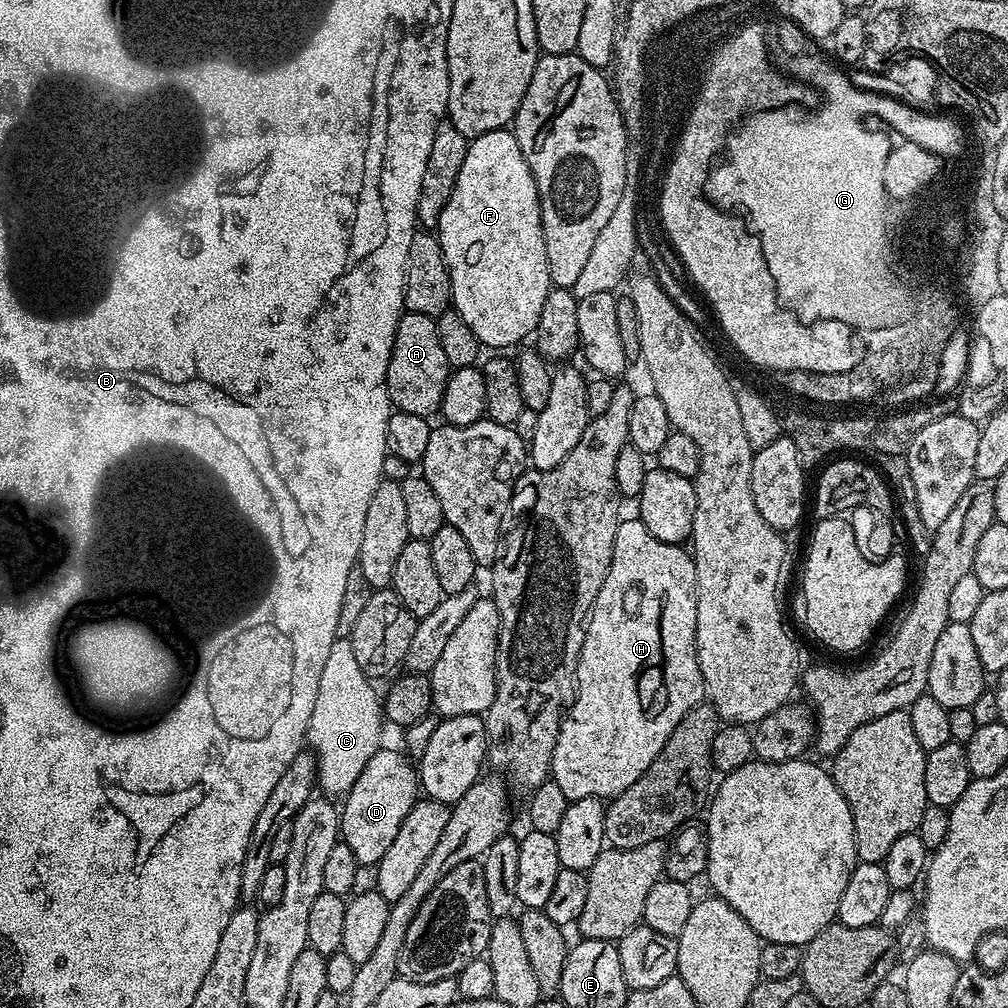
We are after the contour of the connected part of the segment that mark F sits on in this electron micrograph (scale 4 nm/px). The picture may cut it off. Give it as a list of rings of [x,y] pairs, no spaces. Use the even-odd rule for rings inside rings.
[[[508,128],[490,130],[481,136],[471,137],[466,150],[466,162],[458,170],[458,182],[440,215],[438,235],[444,261],[450,274],[452,308],[474,330],[477,340],[485,349],[504,350],[536,331],[536,323],[542,314],[542,302],[546,302],[552,288],[552,279],[546,266],[546,242],[542,234],[540,195],[526,158],[522,158],[522,146],[518,146],[515,131]]]

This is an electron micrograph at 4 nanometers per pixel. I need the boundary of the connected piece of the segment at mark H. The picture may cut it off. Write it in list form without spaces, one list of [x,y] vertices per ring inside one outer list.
[[[640,519],[622,521],[614,534],[610,570],[606,570],[606,578],[586,621],[574,695],[560,722],[560,733],[552,751],[550,779],[558,782],[570,802],[591,796],[620,796],[646,774],[650,762],[658,758],[678,722],[705,696],[704,679],[696,657],[696,562],[681,545],[658,542]]]

